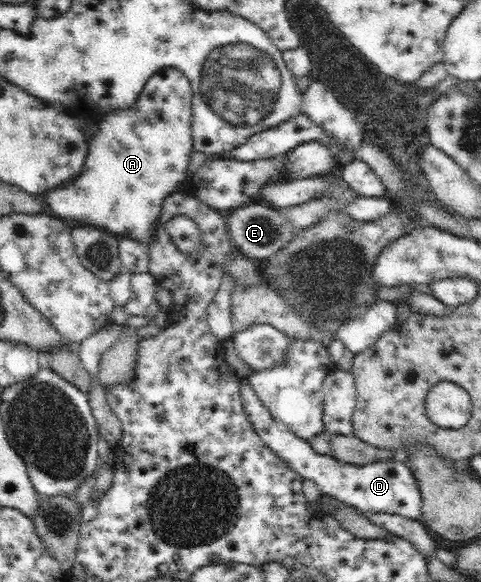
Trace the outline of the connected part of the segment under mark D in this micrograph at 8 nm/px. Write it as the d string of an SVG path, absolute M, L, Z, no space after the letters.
M250 378L241 379L240 392L244 410L255 431L259 434L260 440L279 457L282 457L298 475L304 479L312 479L322 494L332 496L335 500L363 513L387 512L413 519L421 515L422 495L417 480L412 471L408 469L406 462L399 462L391 458L355 466L339 461L330 453L317 453L312 448L310 440L297 437L273 419L271 412L263 405L250 384Z

